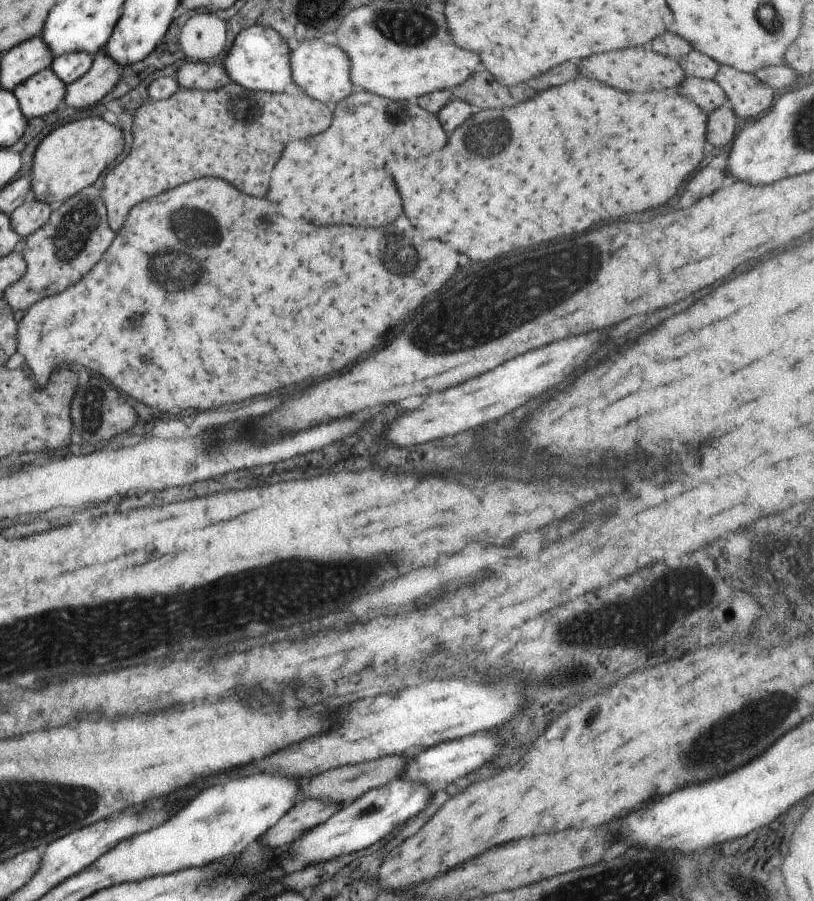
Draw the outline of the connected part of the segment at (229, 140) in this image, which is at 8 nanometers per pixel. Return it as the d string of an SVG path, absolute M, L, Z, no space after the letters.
M230 82L216 92L178 90L166 100L140 106L132 122L138 140L130 154L104 176L102 188L108 224L115 233L137 204L194 178L224 178L246 194L264 196L274 162L286 144L324 132L332 122L332 110L310 98L294 82L274 94L250 92Z

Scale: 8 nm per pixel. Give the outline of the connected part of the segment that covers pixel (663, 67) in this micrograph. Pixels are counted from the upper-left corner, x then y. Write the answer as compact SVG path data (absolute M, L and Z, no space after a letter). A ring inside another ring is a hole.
M624 48L624 50L616 50L616 52L606 52L606 54L596 54L590 56L588 60L582 60L578 64L580 74L588 76L588 78L596 78L608 86L620 88L624 92L646 92L646 90L662 90L668 86L678 86L684 80L684 72L682 68L666 58L666 56L658 56L652 50L646 48Z

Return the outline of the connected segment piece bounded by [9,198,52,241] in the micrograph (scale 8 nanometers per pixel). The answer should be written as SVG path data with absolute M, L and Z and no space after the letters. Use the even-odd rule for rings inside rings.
M30 198L11 214L11 227L23 241L50 218L51 212L49 204Z

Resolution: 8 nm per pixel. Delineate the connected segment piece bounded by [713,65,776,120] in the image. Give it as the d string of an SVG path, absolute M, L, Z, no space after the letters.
M720 65L713 80L726 93L728 104L740 118L756 119L762 116L774 104L776 90L758 80L752 73L743 73L731 66Z

